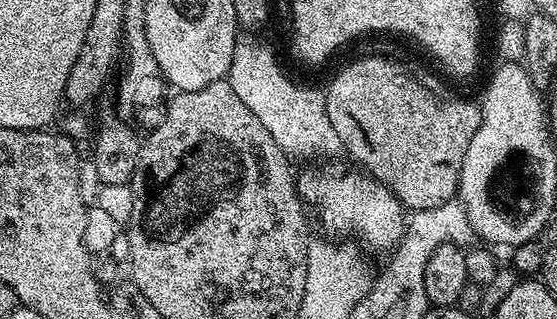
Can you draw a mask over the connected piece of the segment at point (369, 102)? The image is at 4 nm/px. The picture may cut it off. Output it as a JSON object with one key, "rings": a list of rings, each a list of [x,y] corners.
{"rings":[[[359,58],[349,63],[325,88],[324,95],[328,120],[342,149],[370,178],[382,182],[406,211],[439,208],[458,197],[463,156],[467,156],[467,144],[481,127],[481,107],[476,101],[449,98],[440,102],[423,83],[416,82],[389,58]]]}

